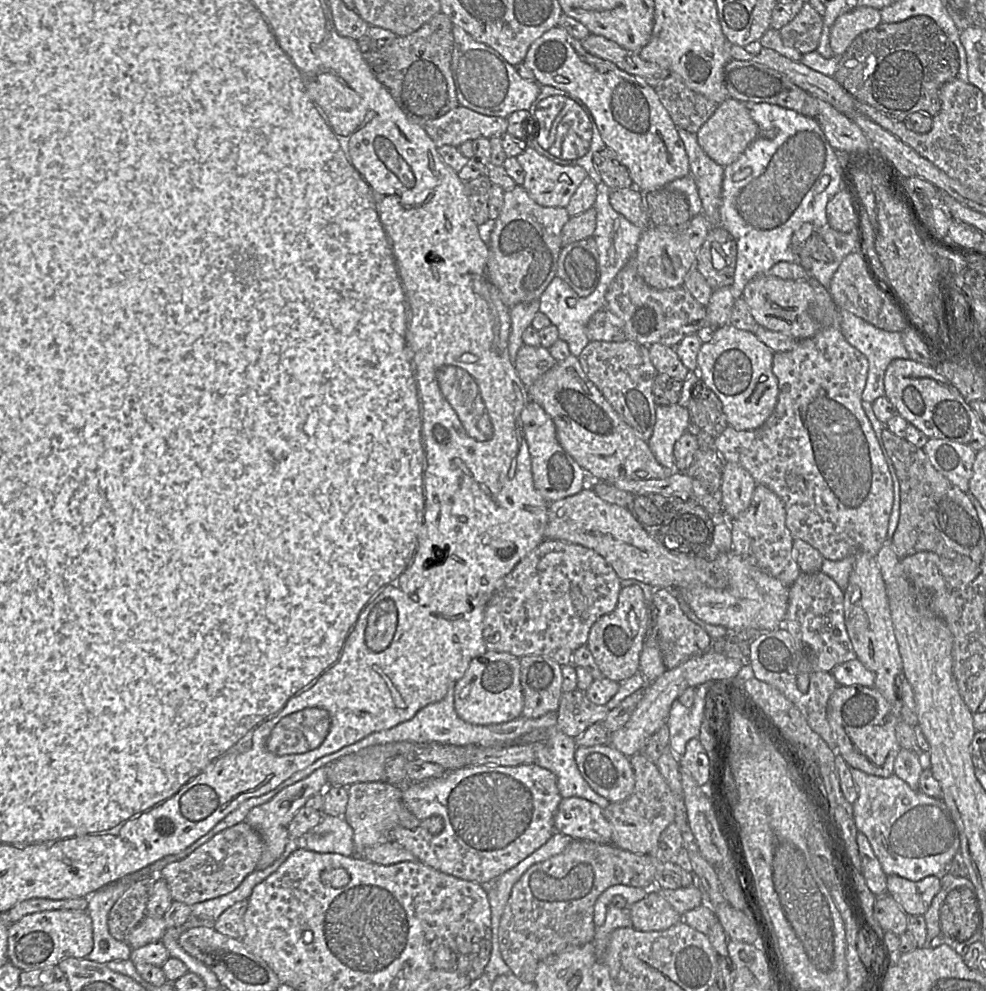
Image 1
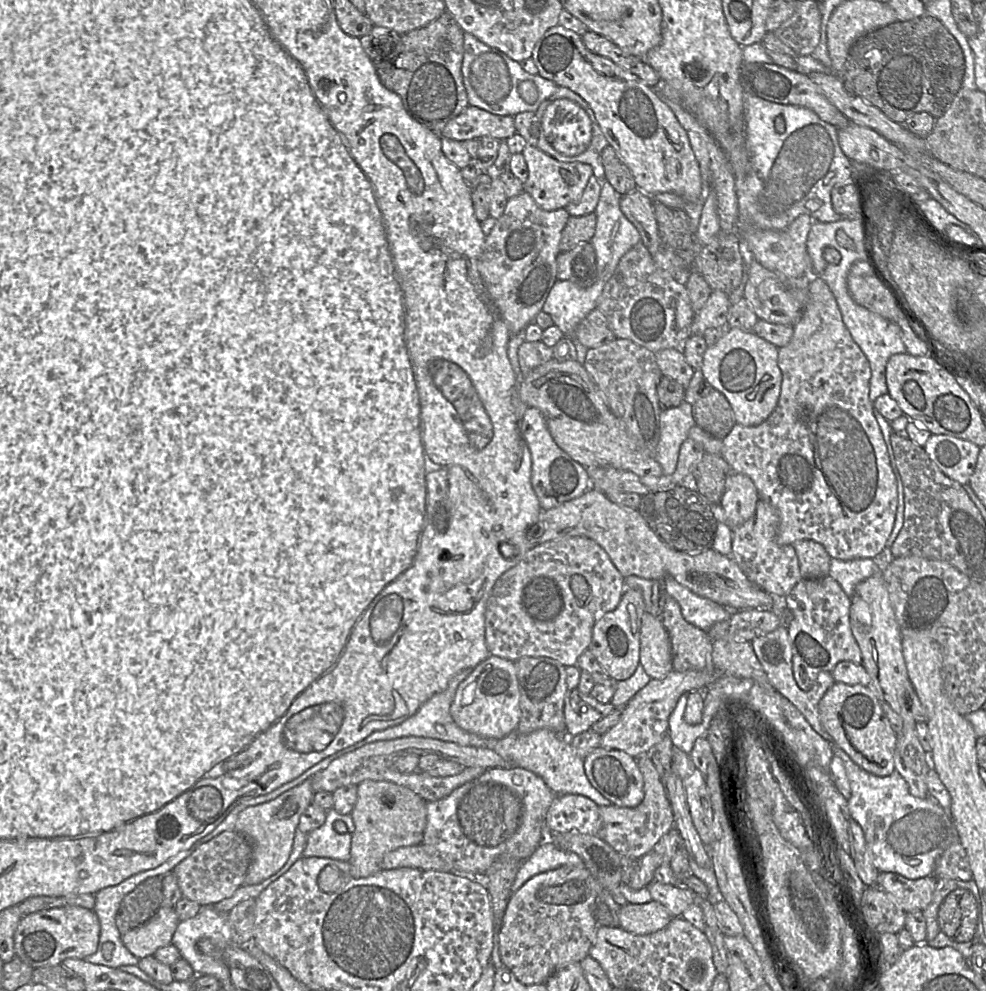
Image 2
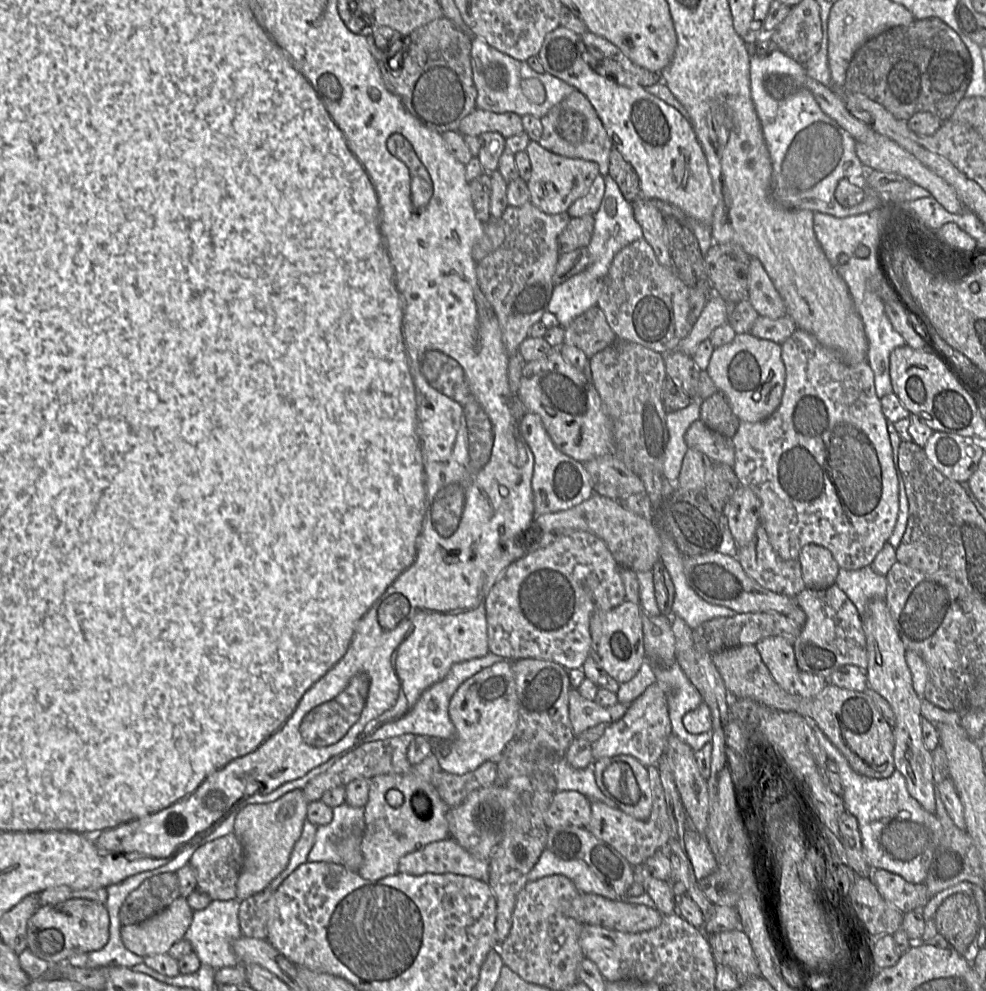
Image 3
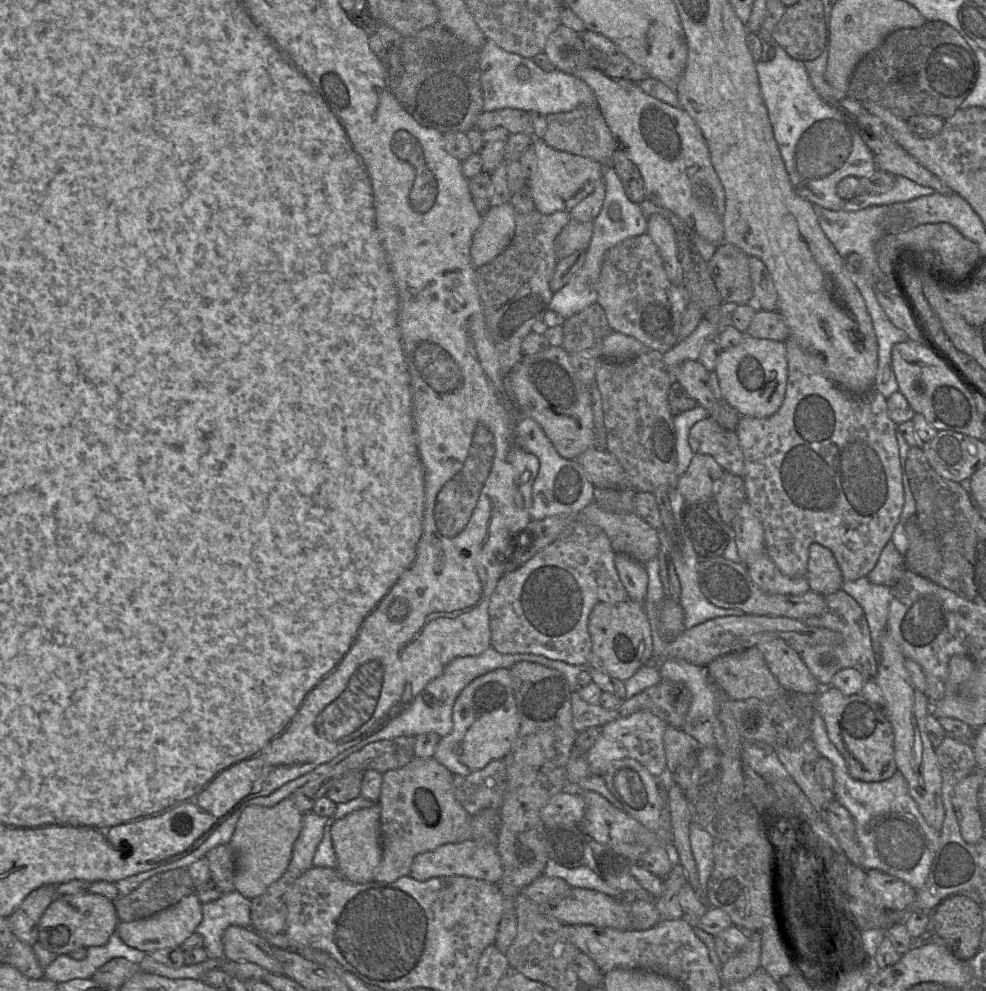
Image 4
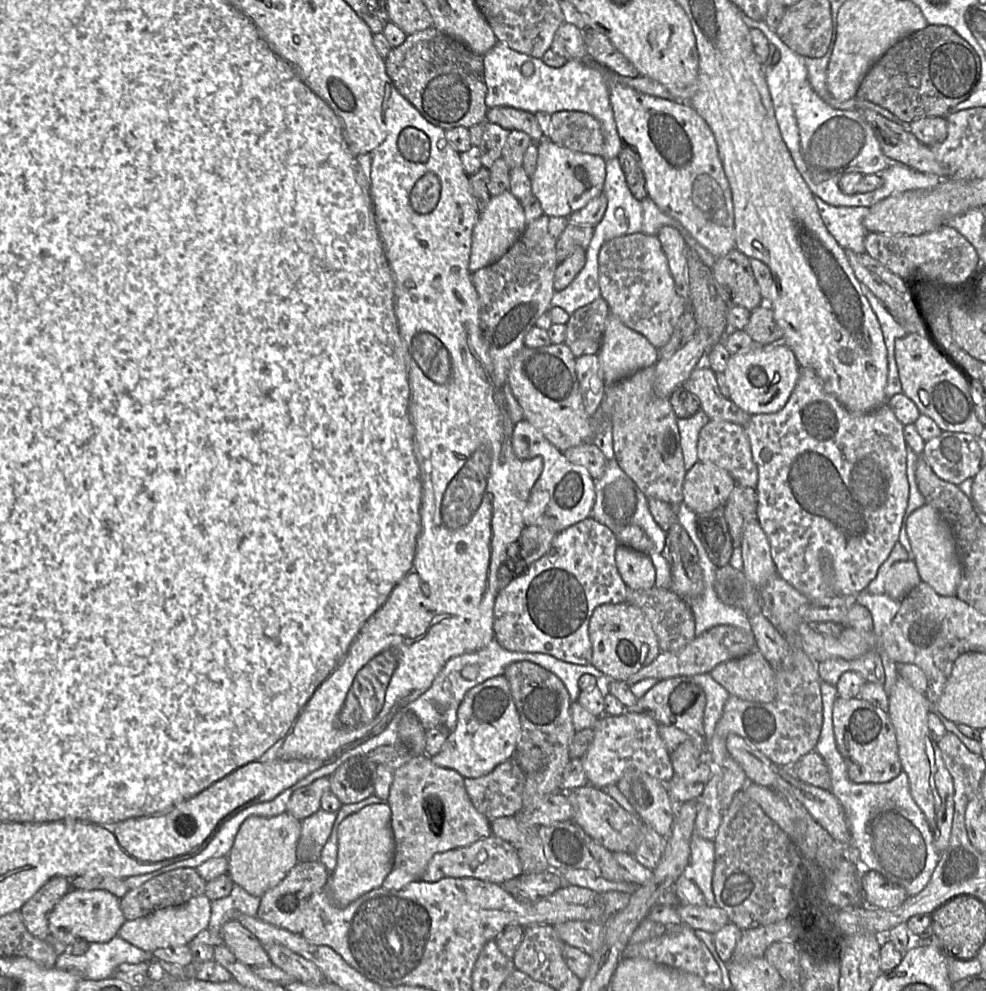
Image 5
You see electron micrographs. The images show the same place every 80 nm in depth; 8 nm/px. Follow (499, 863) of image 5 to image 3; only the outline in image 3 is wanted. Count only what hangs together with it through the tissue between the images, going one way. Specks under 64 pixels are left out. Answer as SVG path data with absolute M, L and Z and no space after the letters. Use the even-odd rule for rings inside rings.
M451 838L406 854L400 859L398 870L410 875L453 873L485 882L488 882L490 871L488 861L474 857Z

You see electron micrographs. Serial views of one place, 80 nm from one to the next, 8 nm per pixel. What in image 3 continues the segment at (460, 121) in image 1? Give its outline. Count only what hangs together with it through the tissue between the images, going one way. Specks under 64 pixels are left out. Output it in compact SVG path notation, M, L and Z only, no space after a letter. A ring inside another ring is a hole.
M476 108L459 124L457 130L463 136L479 136L486 132L498 132L509 138L524 132L522 116L513 112L494 113Z

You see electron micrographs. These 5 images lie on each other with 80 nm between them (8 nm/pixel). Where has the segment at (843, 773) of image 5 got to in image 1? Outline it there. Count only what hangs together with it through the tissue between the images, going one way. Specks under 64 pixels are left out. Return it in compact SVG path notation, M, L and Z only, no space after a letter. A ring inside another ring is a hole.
M851 768L858 797L852 804L853 817L878 858L883 872L911 881L929 876L941 876L960 850L956 824L946 803L910 786L895 774L879 777Z

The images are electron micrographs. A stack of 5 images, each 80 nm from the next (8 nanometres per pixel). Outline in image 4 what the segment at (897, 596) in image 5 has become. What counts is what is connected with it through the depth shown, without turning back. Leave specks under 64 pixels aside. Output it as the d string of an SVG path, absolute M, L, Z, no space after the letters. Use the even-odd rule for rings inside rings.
M890 541L882 550L868 578L874 584L891 586L903 576L905 570L909 570L906 567L905 555L899 553Z

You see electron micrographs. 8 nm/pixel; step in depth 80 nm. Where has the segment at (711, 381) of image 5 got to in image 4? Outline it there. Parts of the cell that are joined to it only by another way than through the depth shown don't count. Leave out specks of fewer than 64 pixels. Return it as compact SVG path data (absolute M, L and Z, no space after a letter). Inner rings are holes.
M685 361L671 369L669 375L704 409L708 410L716 400L709 386L709 372L700 362Z

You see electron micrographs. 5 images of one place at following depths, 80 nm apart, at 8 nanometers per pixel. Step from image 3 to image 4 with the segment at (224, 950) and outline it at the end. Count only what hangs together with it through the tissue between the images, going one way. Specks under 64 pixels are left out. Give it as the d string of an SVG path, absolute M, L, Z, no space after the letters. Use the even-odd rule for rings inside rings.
M235 889L210 903L202 904L203 918L195 933L203 937L203 948L209 959L225 960L223 932L234 925L250 928L250 908L251 900Z

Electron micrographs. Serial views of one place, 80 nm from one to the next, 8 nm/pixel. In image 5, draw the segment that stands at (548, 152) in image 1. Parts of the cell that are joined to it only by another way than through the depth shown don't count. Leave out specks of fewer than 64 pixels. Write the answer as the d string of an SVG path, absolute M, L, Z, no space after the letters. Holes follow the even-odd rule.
M559 111L551 114L547 138L572 151L601 156L603 154L604 137L601 125L585 112Z

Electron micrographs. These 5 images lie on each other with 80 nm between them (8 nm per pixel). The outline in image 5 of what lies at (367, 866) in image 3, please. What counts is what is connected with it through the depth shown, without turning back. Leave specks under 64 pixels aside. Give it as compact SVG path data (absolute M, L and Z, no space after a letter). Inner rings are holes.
M418 755L393 772L393 781L386 802L391 809L395 853L392 870L382 887L387 890L401 890L409 883L421 880L435 854L468 846L479 839L491 836L492 830L490 819L474 807L465 788L465 778L457 771L435 765L427 755Z

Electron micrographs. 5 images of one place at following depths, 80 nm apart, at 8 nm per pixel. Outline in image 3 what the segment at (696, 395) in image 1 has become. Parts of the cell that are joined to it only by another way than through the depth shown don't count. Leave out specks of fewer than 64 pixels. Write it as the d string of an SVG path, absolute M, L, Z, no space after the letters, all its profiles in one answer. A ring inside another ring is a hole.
M719 390L700 403L699 420L710 430L728 438L735 435L740 423Z

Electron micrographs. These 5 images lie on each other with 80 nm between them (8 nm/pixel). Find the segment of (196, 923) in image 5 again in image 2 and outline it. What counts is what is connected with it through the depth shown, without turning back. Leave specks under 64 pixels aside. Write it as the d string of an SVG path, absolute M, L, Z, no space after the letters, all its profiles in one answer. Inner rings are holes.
M161 907L145 924L131 929L122 936L124 946L138 959L171 944L180 923L174 907Z

